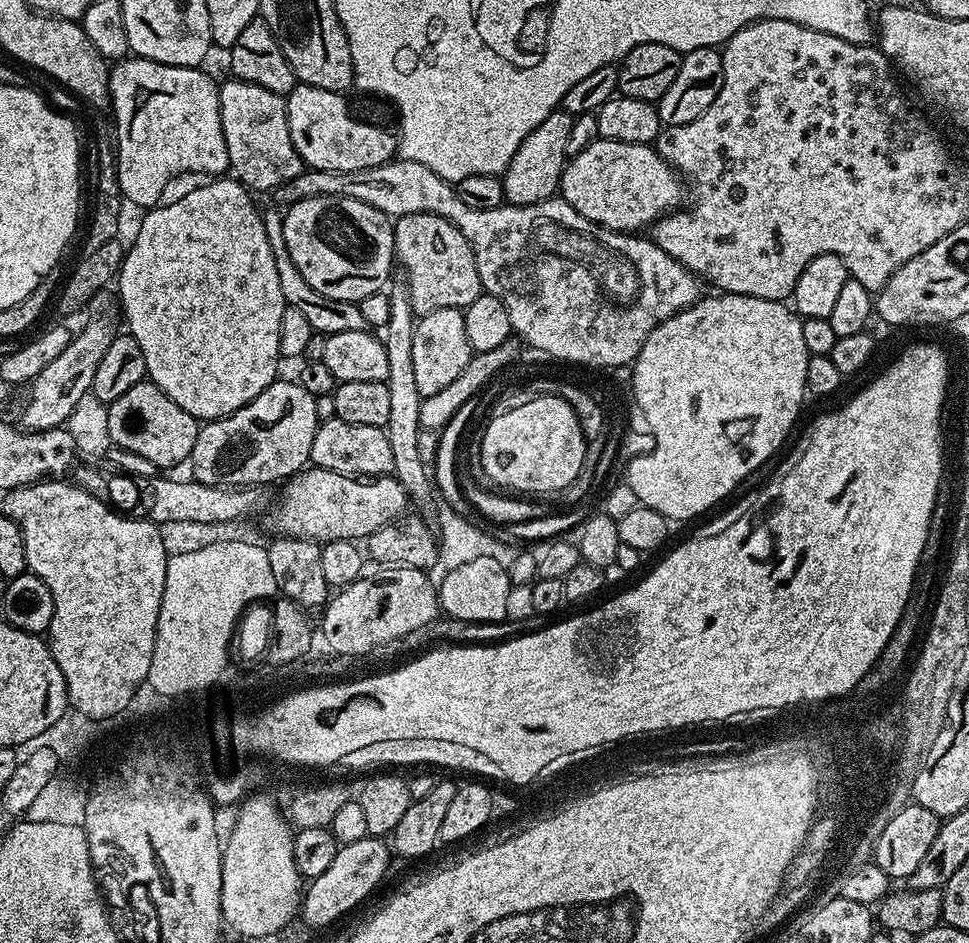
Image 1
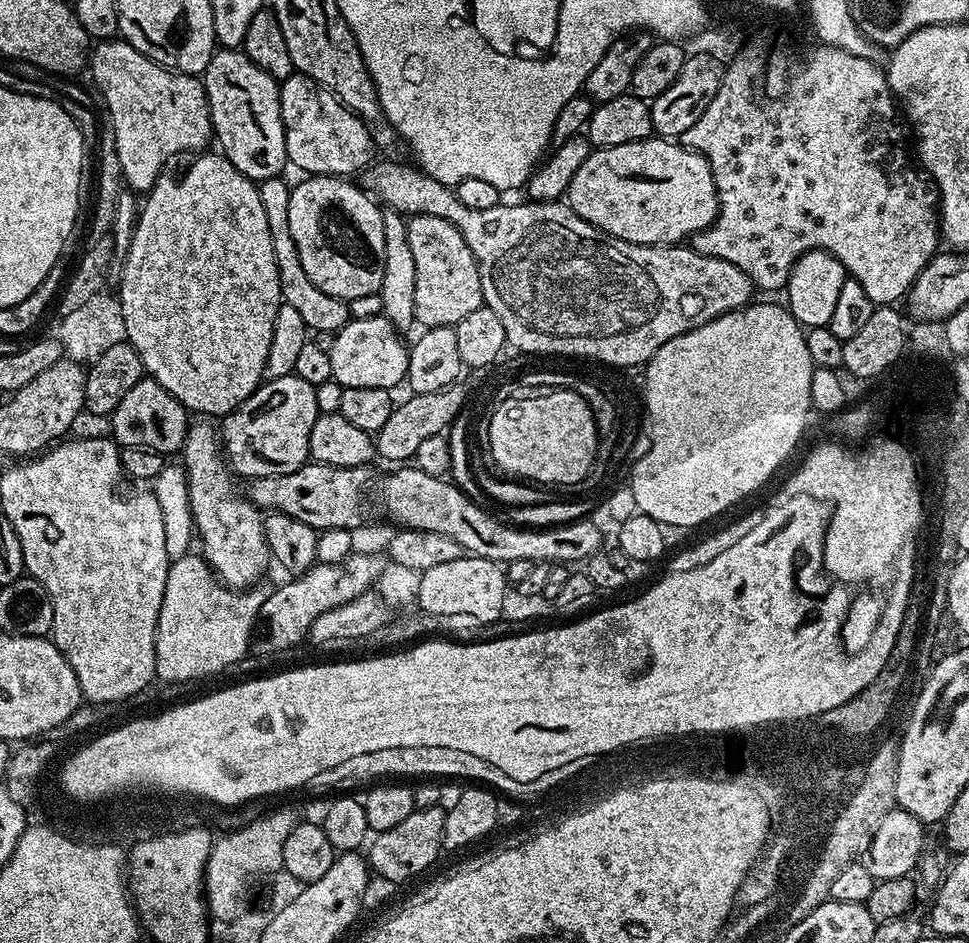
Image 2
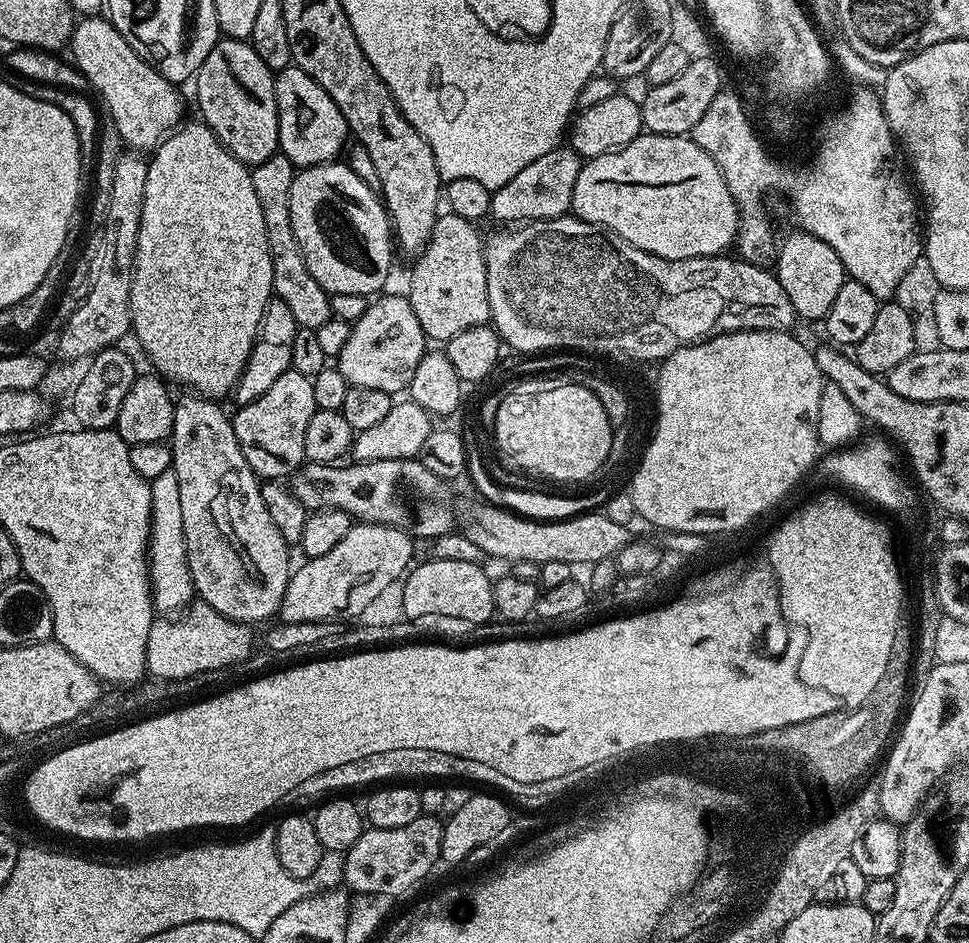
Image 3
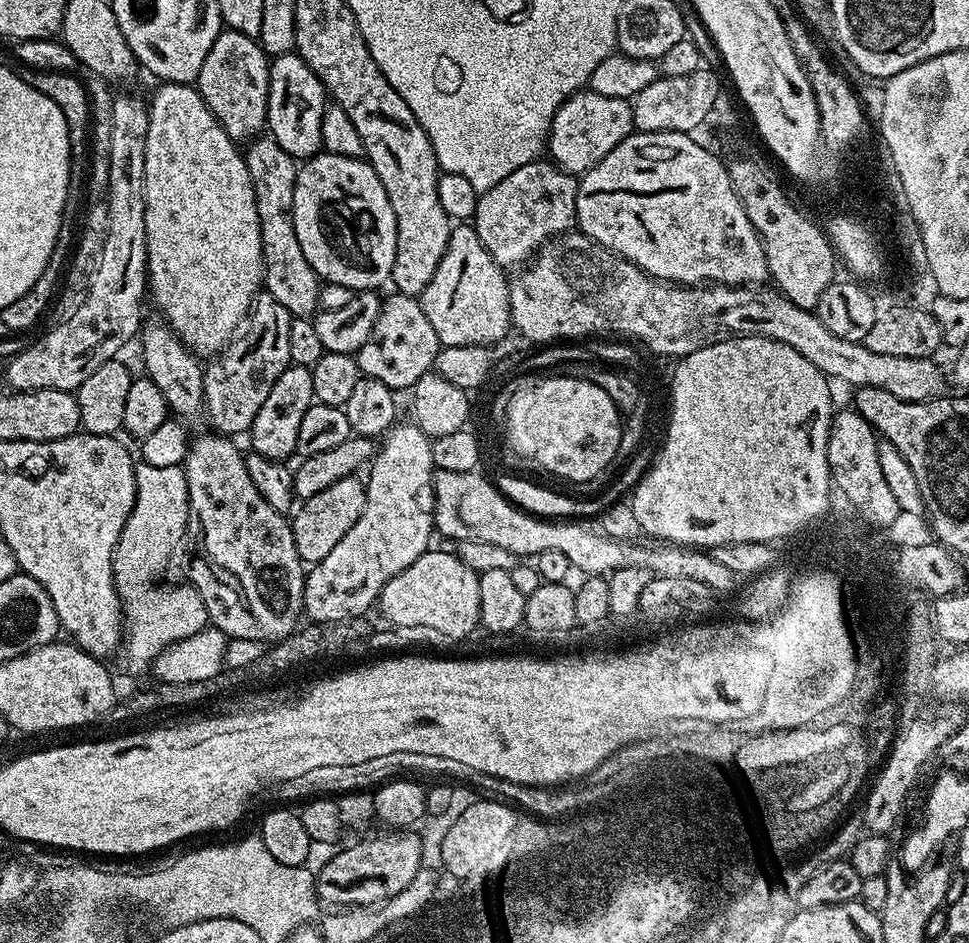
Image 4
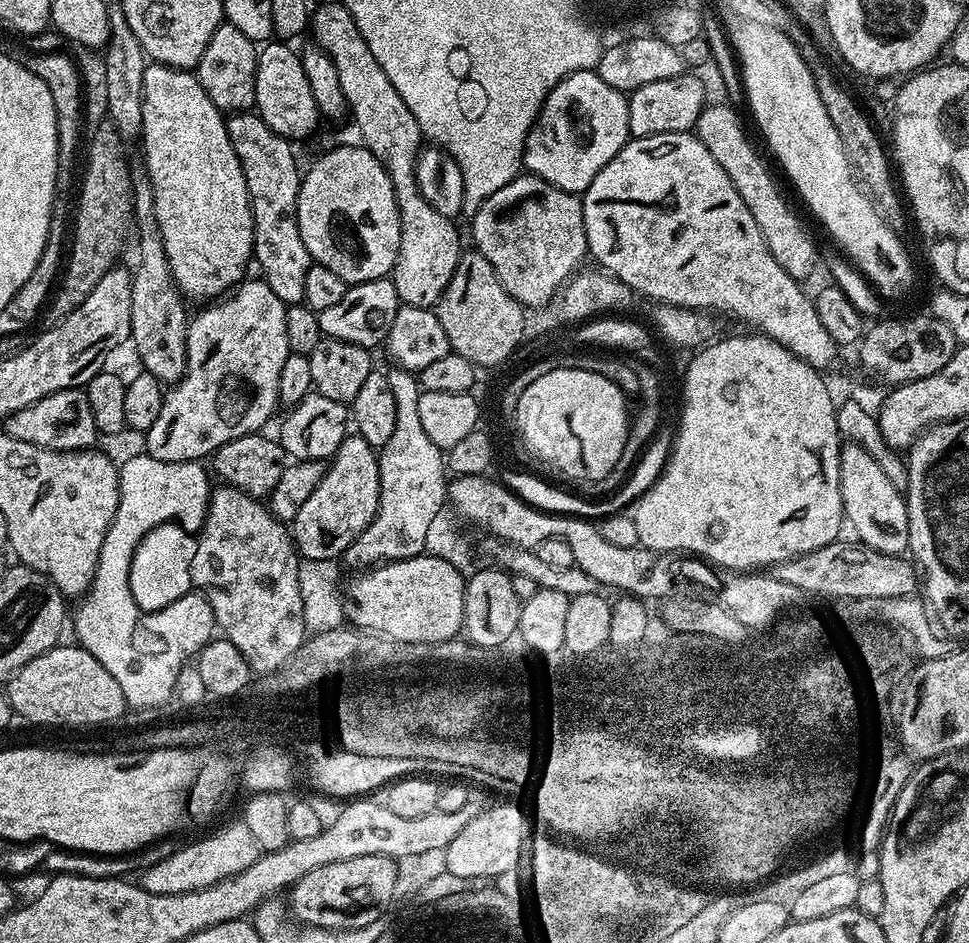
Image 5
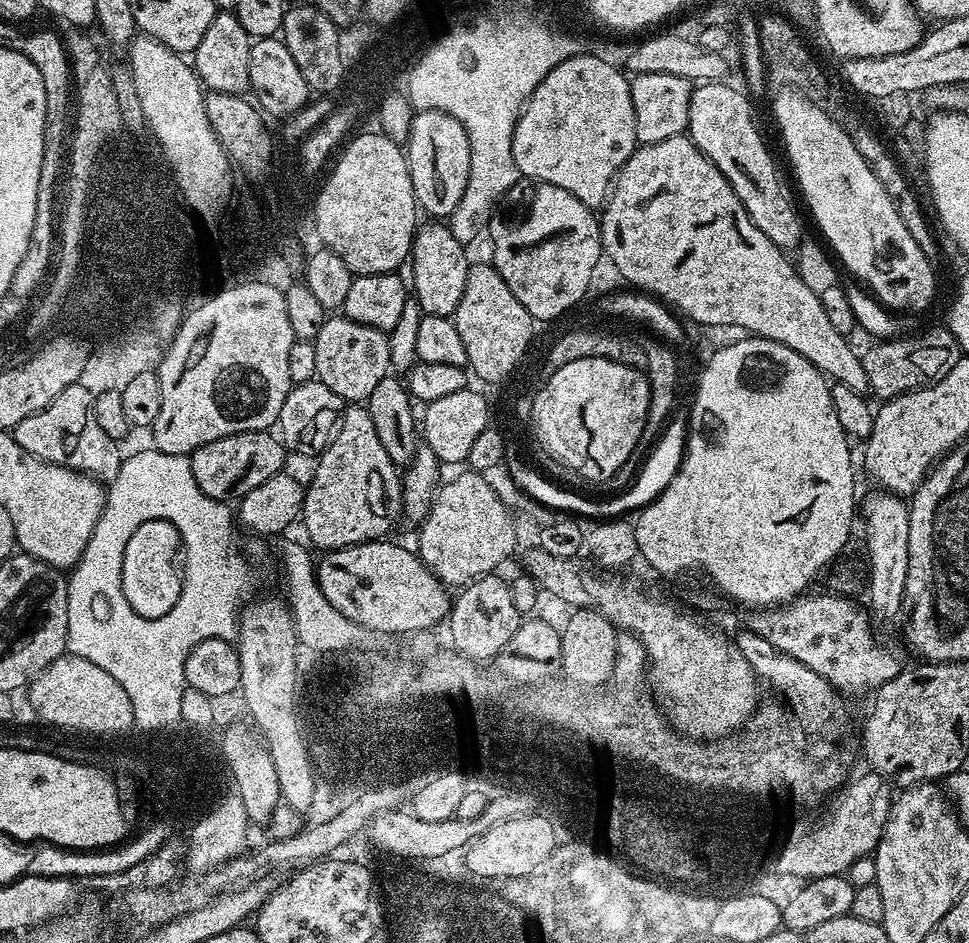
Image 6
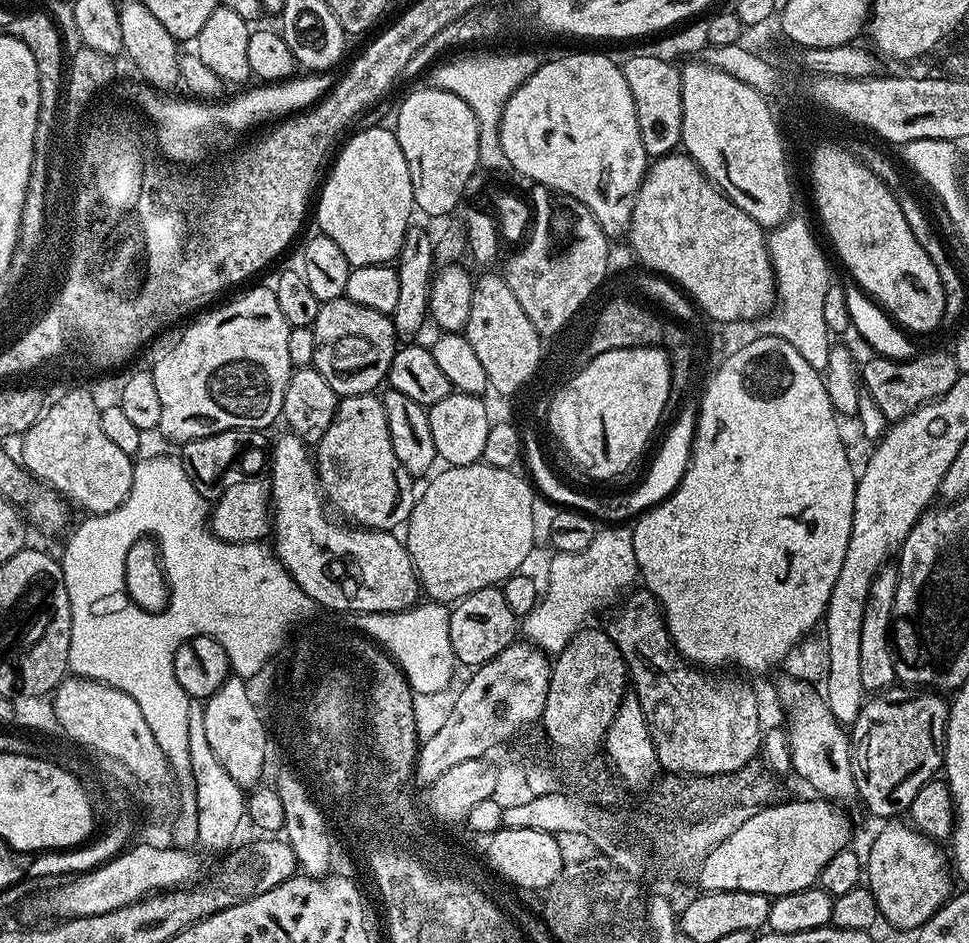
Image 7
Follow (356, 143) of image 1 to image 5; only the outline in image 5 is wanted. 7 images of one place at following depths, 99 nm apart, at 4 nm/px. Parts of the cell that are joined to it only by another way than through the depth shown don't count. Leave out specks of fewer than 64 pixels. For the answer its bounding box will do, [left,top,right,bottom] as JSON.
[255,42,320,140]

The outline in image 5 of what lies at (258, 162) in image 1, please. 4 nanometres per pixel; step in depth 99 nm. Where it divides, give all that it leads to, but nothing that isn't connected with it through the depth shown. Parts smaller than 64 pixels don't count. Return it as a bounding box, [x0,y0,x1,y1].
[194,22,257,114]

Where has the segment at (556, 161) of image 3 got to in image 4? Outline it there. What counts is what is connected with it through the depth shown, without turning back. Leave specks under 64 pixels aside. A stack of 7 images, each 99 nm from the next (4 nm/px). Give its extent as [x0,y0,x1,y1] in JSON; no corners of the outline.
[474,158,577,270]

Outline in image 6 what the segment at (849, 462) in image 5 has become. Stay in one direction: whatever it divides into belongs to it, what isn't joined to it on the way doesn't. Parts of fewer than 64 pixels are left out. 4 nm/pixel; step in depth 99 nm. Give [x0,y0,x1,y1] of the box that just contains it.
[858,490,910,621]

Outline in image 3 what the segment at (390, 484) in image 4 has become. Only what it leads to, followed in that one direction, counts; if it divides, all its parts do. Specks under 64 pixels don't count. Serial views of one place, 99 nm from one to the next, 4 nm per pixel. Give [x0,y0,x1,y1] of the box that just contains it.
[279,523,413,624]

